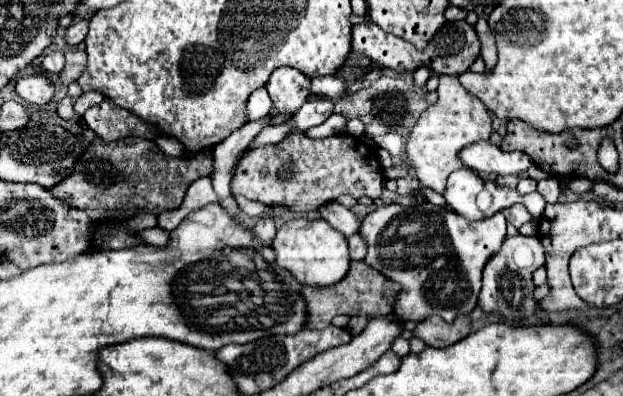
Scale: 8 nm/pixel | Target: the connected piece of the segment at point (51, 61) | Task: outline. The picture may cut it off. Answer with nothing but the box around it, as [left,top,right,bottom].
[43,51,65,73]

